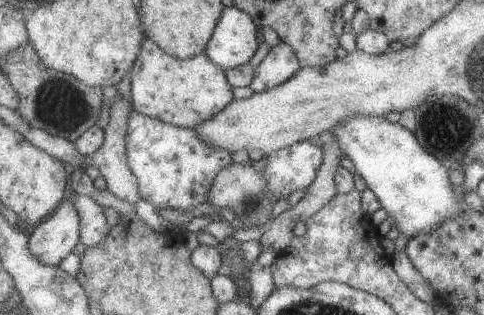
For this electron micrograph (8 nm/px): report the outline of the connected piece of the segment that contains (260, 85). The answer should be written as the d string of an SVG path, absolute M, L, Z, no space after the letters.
M280 41L270 47L268 54L256 67L256 74L250 86L255 93L264 92L288 82L303 68L291 44Z

